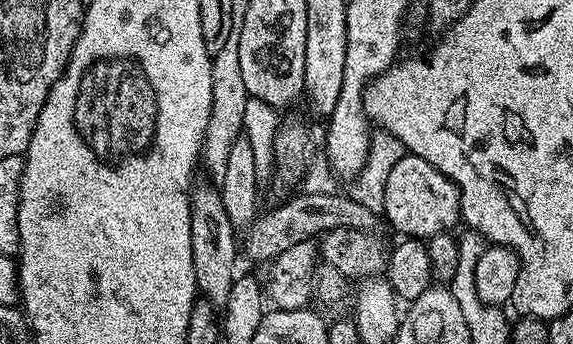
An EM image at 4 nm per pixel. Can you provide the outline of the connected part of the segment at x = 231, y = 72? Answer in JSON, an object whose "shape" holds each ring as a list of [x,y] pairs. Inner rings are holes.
{"shape":[[[235,18],[231,26],[231,35],[223,44],[223,48],[212,57],[211,118],[208,121],[208,132],[205,134],[205,145],[202,147],[202,159],[203,168],[205,166],[209,176],[208,181],[218,188],[224,181],[232,145],[235,144],[235,140],[242,137],[244,109],[247,108],[247,100],[250,98],[239,65],[239,32],[241,31],[242,22],[239,18]]]}

